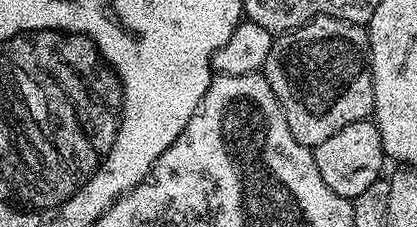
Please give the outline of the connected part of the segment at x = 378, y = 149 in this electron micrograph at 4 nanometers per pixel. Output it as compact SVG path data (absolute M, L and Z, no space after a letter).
M371 119L350 122L350 126L338 130L338 134L330 134L326 142L314 149L312 157L318 166L318 174L322 174L322 182L326 182L326 186L330 186L334 194L348 200L362 194L362 190L367 190L375 180L381 179L383 172L380 171L386 165L382 134Z

